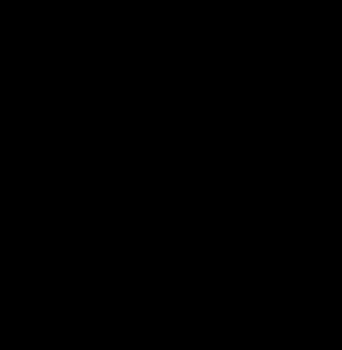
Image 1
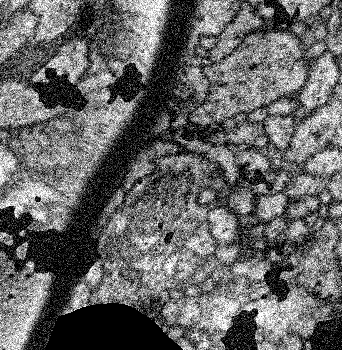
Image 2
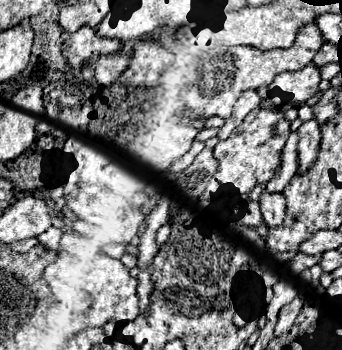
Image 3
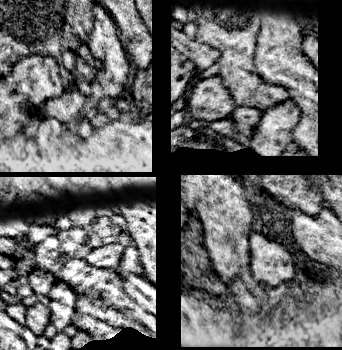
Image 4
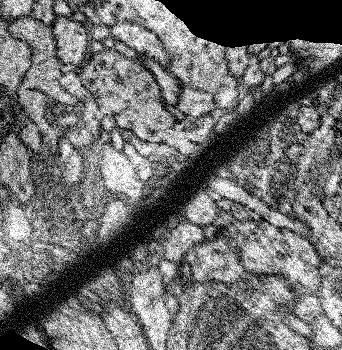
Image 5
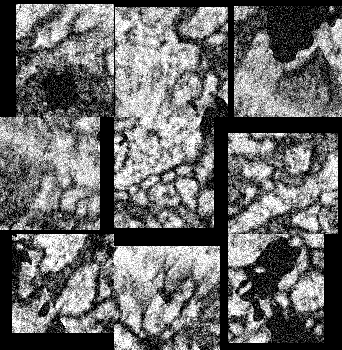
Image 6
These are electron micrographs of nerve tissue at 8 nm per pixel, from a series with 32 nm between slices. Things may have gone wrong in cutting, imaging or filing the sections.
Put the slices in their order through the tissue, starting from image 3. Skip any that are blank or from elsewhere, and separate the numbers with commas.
3, 5, 4, 2, 6

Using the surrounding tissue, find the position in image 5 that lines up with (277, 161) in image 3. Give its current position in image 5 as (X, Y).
(141, 71)

